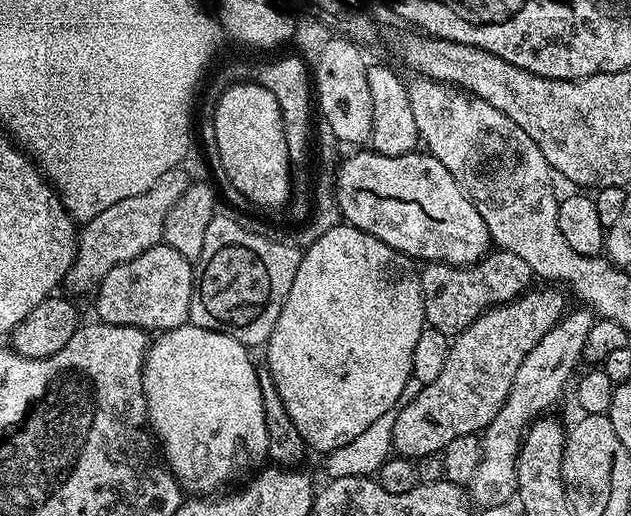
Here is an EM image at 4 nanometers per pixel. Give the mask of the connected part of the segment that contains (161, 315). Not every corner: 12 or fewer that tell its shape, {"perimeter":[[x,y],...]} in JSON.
{"perimeter":[[157,245],[106,273],[97,316],[189,322],[193,260]]}

